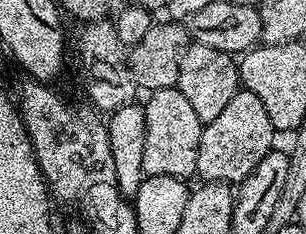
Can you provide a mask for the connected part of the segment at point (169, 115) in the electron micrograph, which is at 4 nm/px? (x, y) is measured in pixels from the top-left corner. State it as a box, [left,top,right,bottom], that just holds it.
[141,87,204,179]

